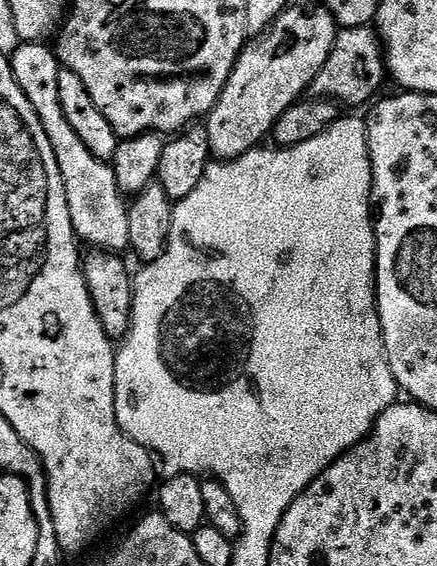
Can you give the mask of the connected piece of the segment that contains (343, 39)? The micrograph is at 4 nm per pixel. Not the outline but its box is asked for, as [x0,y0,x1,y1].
[308,26,387,110]

